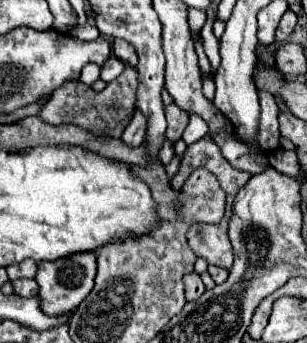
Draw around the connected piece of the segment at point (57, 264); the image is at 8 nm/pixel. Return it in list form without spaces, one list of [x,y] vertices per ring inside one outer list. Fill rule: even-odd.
[[[87,251],[87,253],[77,253],[77,255],[69,255],[65,259],[57,259],[53,263],[45,261],[39,263],[37,269],[37,283],[39,283],[39,299],[41,299],[41,309],[47,315],[61,315],[67,311],[73,311],[93,289],[93,279],[95,279],[95,271],[97,271],[97,253],[95,251]],[[75,267],[83,269],[83,275],[75,275]]]

